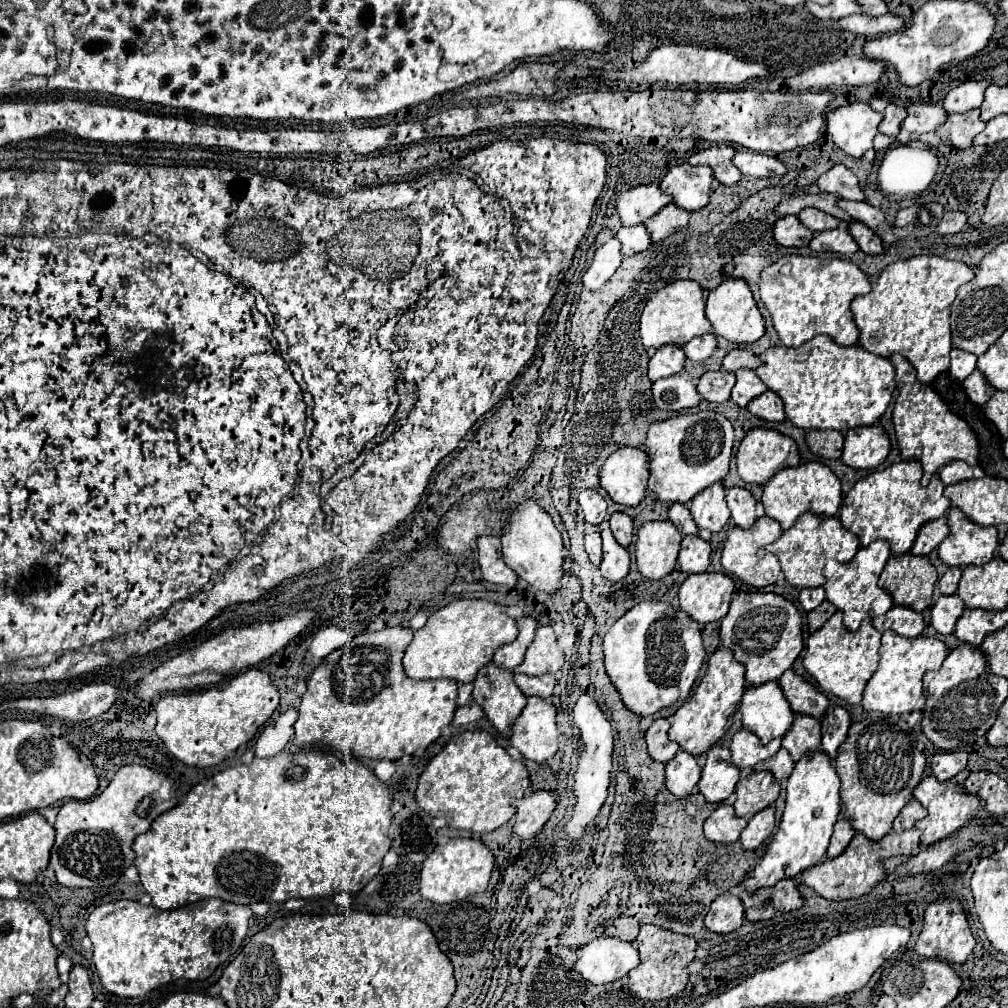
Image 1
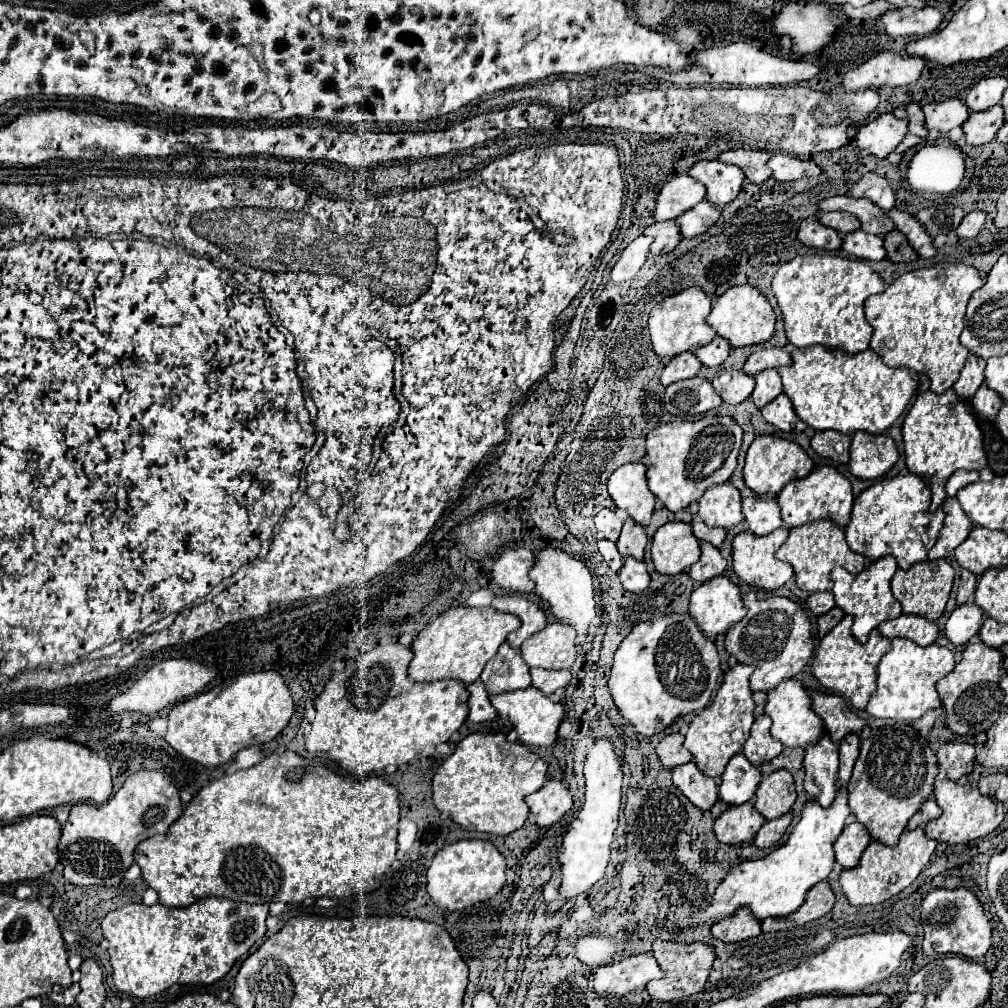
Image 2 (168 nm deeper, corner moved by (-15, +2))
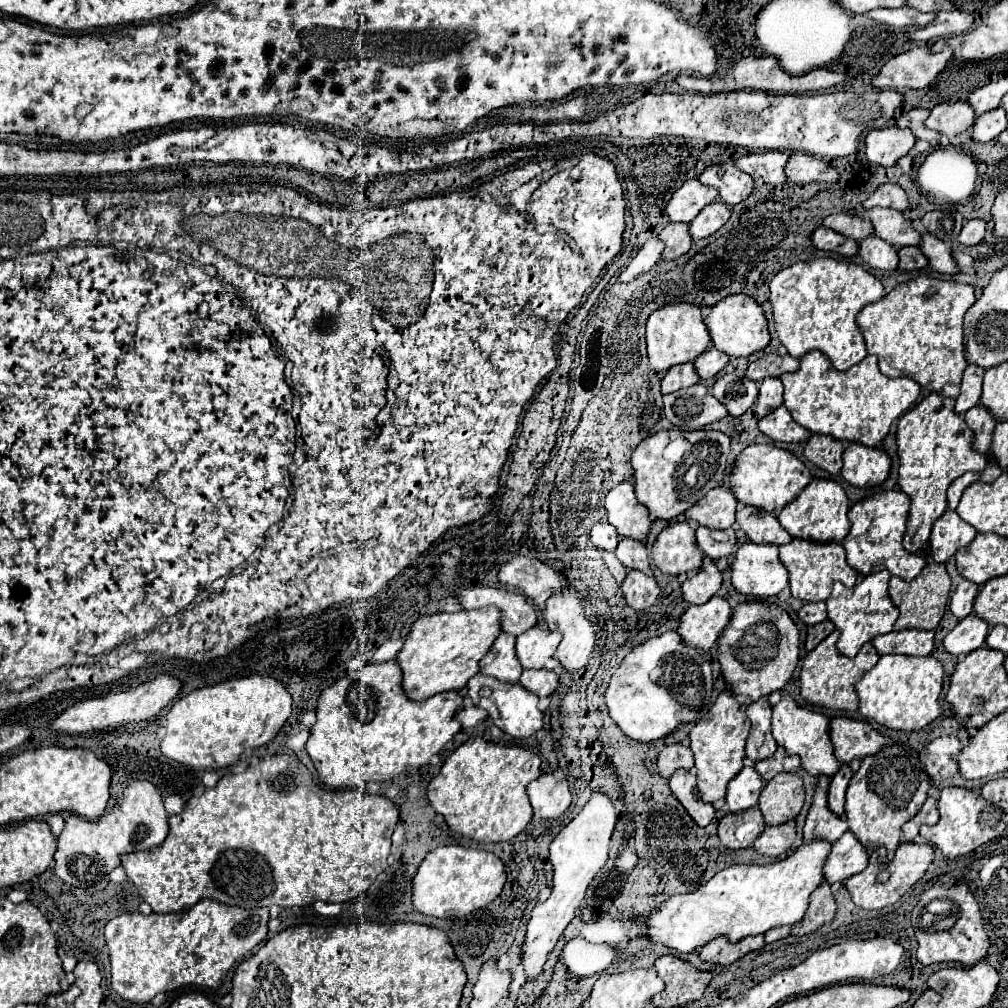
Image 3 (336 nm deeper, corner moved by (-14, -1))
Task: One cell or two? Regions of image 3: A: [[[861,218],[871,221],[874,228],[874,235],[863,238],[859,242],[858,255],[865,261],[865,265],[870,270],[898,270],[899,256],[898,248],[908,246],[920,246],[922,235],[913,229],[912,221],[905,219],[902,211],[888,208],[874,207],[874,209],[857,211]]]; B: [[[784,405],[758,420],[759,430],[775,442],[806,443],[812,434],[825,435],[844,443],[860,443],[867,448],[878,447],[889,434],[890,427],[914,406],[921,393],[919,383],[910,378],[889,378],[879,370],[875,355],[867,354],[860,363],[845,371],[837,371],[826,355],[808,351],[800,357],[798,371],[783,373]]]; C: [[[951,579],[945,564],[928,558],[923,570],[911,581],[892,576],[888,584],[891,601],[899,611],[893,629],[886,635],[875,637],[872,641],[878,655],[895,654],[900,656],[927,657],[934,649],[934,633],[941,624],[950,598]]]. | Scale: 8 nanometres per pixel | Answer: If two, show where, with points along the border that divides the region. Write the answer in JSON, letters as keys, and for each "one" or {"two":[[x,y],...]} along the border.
{"A":{"two":[[874,233],[876,236],[898,247]]},"B":{"two":[[784,403],[790,416],[811,434]]},"C":{"two":[[892,631],[907,628],[932,629],[934,631]]}}

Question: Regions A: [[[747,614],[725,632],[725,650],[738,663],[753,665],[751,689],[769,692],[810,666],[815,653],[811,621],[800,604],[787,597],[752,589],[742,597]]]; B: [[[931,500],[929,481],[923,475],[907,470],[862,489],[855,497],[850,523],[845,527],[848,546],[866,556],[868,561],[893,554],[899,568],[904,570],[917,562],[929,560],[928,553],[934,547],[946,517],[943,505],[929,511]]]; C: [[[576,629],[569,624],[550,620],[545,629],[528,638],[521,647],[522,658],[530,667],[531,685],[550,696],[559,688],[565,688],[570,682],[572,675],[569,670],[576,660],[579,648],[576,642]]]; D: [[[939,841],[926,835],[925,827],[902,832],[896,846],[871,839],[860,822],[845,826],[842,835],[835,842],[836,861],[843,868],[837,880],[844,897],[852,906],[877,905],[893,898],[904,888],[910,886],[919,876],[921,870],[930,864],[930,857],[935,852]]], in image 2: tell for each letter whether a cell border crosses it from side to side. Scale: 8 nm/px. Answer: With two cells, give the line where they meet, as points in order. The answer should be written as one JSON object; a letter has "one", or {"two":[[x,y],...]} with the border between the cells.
{"A":"one","B":"one","C":{"two":[[530,669],[537,666],[547,669],[568,669]]},"D":{"two":[[871,839],[857,859],[857,863],[853,867],[843,869]]}}

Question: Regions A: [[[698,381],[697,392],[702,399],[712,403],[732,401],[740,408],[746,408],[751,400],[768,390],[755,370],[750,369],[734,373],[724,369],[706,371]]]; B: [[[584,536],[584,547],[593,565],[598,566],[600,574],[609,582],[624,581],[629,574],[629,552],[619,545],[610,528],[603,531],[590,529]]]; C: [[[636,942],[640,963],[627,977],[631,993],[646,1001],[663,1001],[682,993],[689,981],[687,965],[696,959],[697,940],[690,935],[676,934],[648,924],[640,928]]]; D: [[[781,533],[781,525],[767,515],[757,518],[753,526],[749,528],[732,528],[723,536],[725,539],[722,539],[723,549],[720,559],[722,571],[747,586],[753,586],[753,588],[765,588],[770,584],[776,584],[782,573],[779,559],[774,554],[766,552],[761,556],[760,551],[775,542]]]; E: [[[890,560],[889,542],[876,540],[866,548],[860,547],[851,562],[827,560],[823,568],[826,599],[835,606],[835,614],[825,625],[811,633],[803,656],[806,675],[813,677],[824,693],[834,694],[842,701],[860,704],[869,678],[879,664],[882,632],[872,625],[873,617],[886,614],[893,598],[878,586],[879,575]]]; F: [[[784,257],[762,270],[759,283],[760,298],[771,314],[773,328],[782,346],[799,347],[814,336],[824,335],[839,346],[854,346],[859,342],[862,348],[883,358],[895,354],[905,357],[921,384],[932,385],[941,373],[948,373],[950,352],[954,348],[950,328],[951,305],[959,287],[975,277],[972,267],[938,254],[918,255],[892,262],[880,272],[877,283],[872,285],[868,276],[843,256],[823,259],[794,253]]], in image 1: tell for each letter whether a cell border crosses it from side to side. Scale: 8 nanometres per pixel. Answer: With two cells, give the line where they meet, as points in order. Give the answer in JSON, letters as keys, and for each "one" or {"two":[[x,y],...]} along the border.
{"A":{"two":[[734,372],[735,382],[730,391],[730,400]]},"B":{"two":[[601,531],[602,559],[598,566]]},"C":"one","D":"one","E":{"two":[[836,611],[842,614],[842,623],[850,631],[854,631],[867,618],[871,619]]},"F":{"two":[[872,285],[869,291],[858,295],[850,303],[850,311],[859,332],[858,341]]}}

